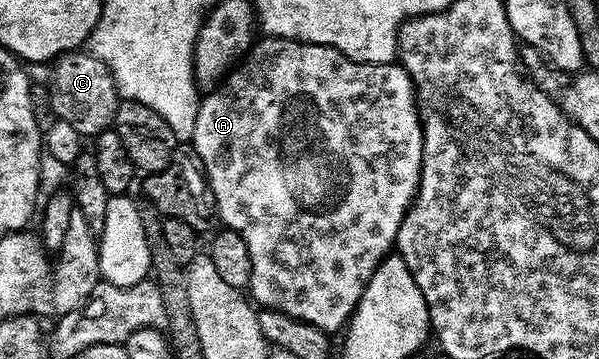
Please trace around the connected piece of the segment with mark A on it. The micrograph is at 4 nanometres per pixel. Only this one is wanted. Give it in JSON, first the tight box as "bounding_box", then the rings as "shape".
{"bounding_box":[190,36,424,334],"shape":[[[281,36],[263,39],[257,39],[243,59],[216,85],[216,89],[201,99],[190,144],[191,147],[196,147],[195,159],[207,179],[208,187],[212,189],[212,199],[223,227],[233,228],[235,232],[242,234],[246,250],[250,250],[251,299],[260,308],[273,308],[282,314],[290,314],[329,334],[335,334],[336,331],[339,333],[352,319],[352,311],[358,306],[374,270],[393,251],[404,216],[416,198],[422,170],[424,137],[416,87],[412,85],[411,78],[399,62],[363,64],[346,58],[341,52],[325,44],[307,44]]]}

